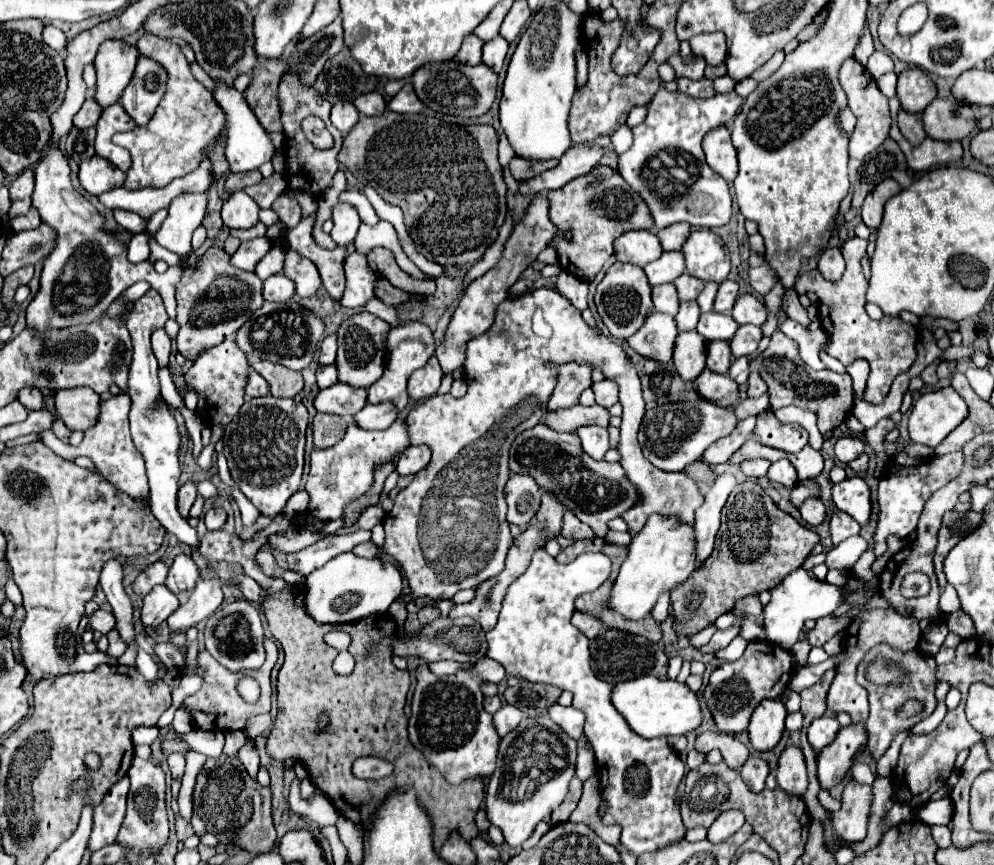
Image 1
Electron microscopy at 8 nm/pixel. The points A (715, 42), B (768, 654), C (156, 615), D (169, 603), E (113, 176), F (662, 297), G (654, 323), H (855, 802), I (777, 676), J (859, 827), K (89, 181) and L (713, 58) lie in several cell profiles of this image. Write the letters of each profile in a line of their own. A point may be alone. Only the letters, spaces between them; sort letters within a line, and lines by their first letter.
A L
B I
C D
E K
F
G
H J

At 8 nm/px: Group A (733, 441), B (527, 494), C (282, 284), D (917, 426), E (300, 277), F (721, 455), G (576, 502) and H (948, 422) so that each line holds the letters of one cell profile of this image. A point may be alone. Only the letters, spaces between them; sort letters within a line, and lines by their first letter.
A F
B
C
D H
E
G

